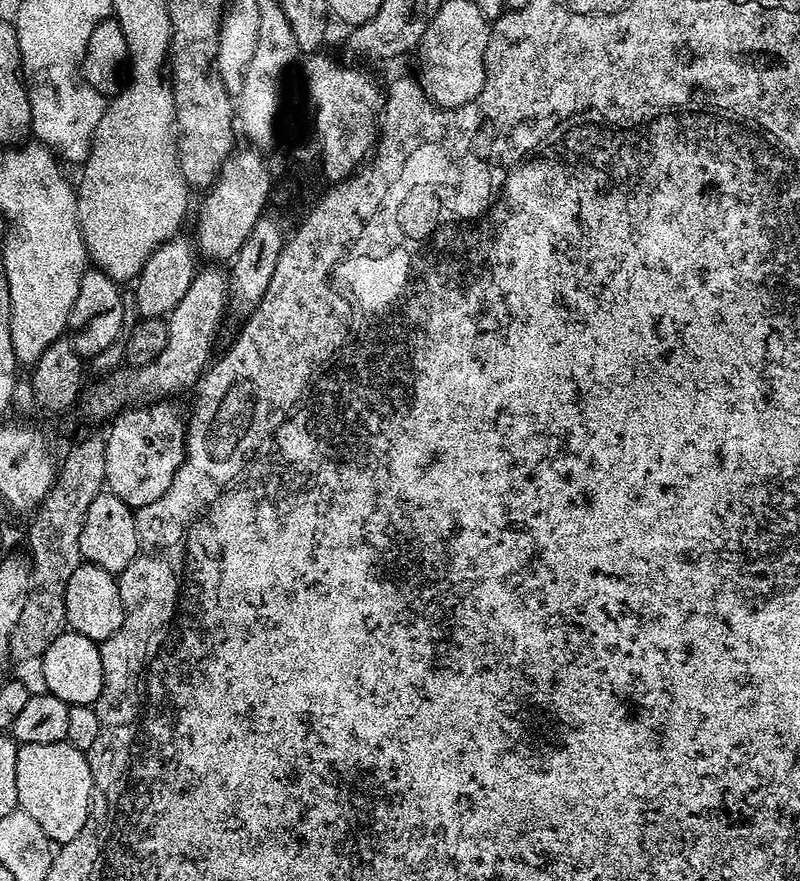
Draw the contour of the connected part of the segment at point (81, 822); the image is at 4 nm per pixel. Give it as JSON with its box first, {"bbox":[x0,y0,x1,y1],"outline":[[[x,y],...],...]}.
{"bbox":[16,739,94,845],"outline":[[[65,739],[58,742],[20,744],[16,753],[18,754],[19,811],[30,814],[30,818],[34,818],[34,822],[38,822],[42,830],[46,830],[48,839],[57,845],[65,844],[82,835],[84,828],[90,822],[90,809],[94,799],[92,771],[85,752],[78,750]]]}

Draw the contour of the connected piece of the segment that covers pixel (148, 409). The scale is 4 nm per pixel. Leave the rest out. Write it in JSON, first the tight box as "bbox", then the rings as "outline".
{"bbox":[104,402,186,509],"outline":[[[140,402],[123,409],[111,421],[106,431],[106,470],[104,483],[107,491],[122,498],[132,509],[158,502],[174,482],[174,474],[184,461],[186,451],[186,420],[176,413],[172,402]]]}

